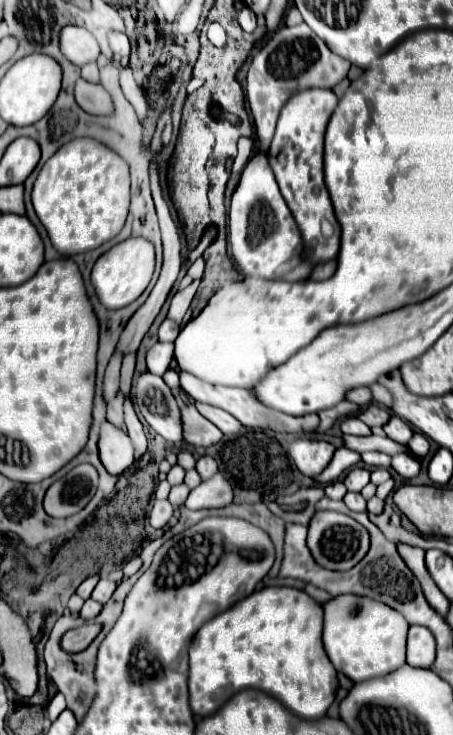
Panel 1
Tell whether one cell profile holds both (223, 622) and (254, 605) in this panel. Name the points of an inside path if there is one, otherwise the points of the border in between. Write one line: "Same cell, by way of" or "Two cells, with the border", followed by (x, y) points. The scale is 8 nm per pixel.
Same cell, by way of (222, 621)

